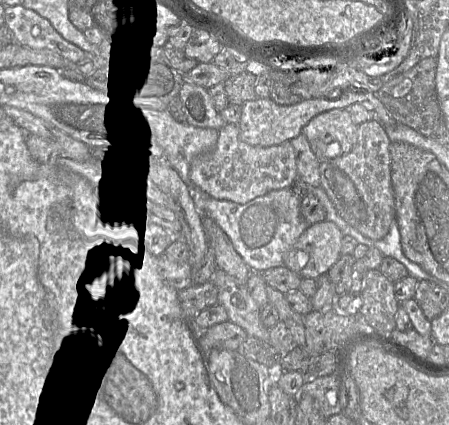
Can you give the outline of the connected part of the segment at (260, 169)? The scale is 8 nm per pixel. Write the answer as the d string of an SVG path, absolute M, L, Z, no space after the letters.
M227 123L219 130L215 148L195 157L189 172L194 187L215 199L238 204L273 190L291 188L297 176L295 152L290 141L269 147L252 146L239 138L237 124Z

